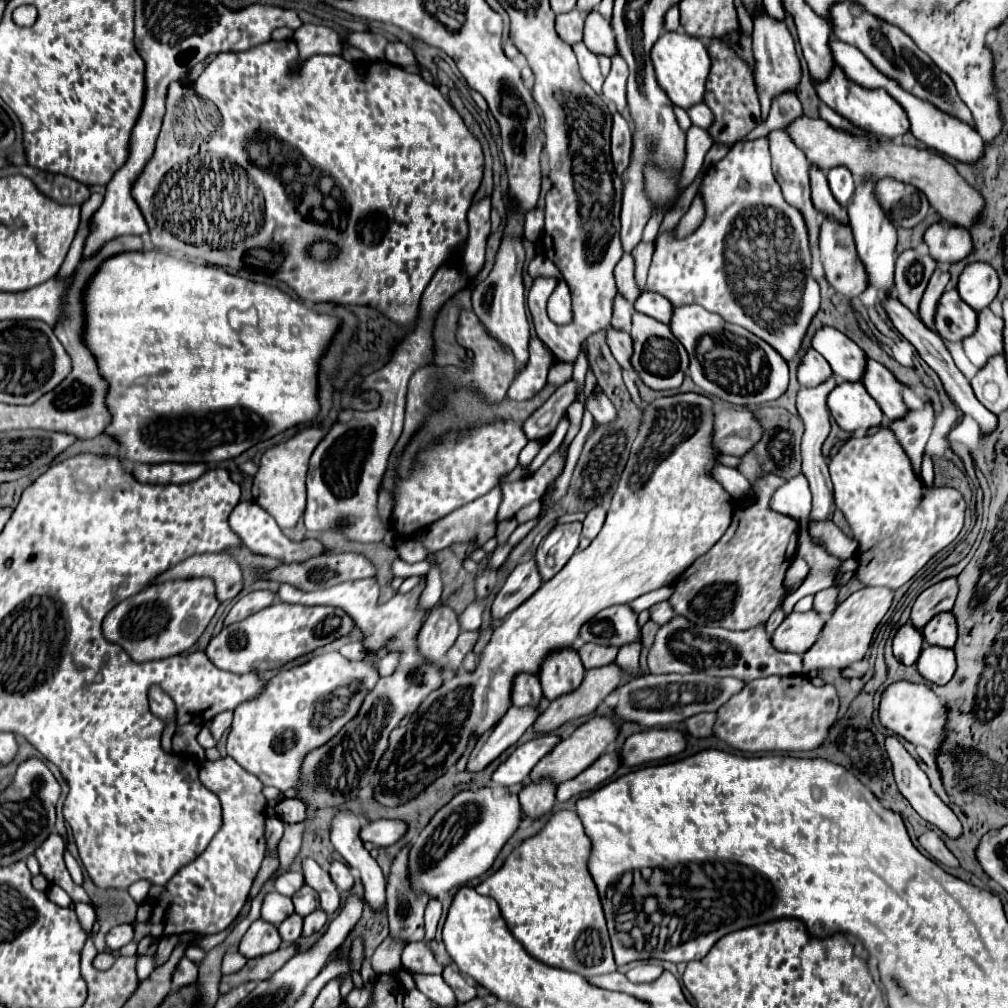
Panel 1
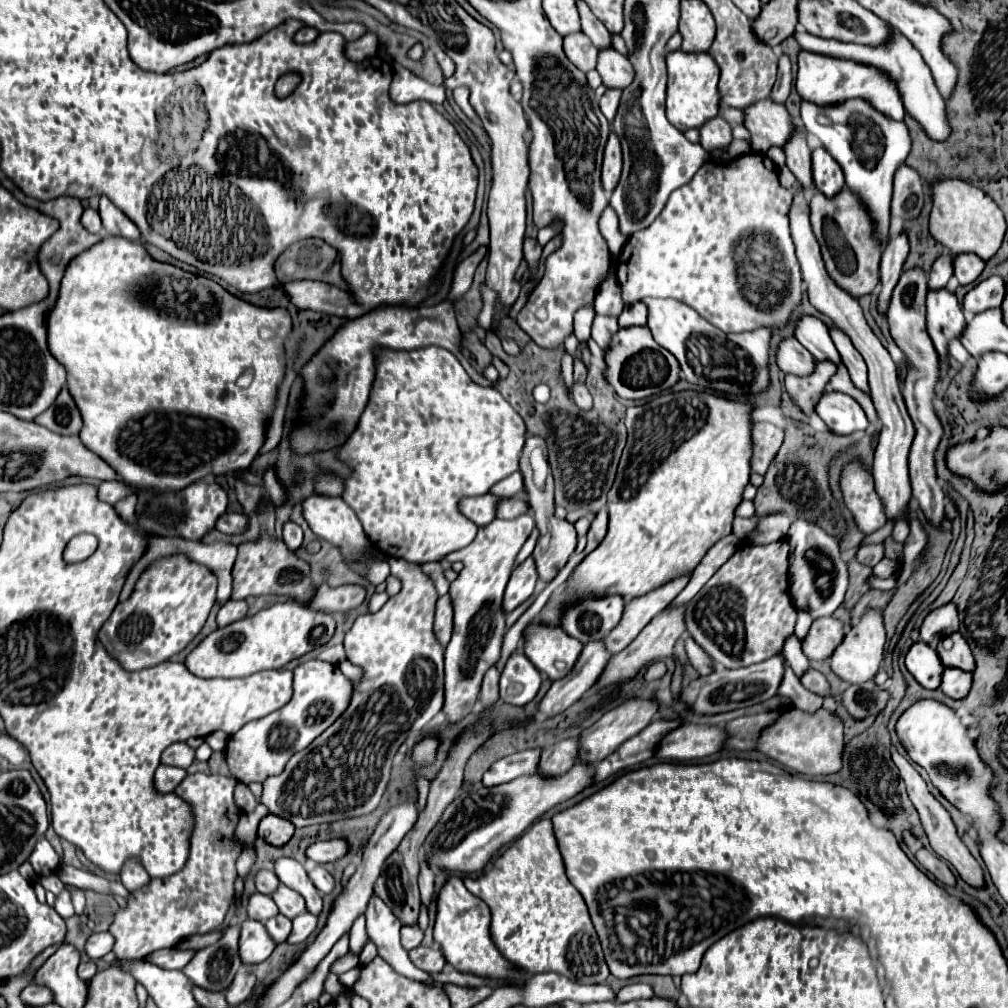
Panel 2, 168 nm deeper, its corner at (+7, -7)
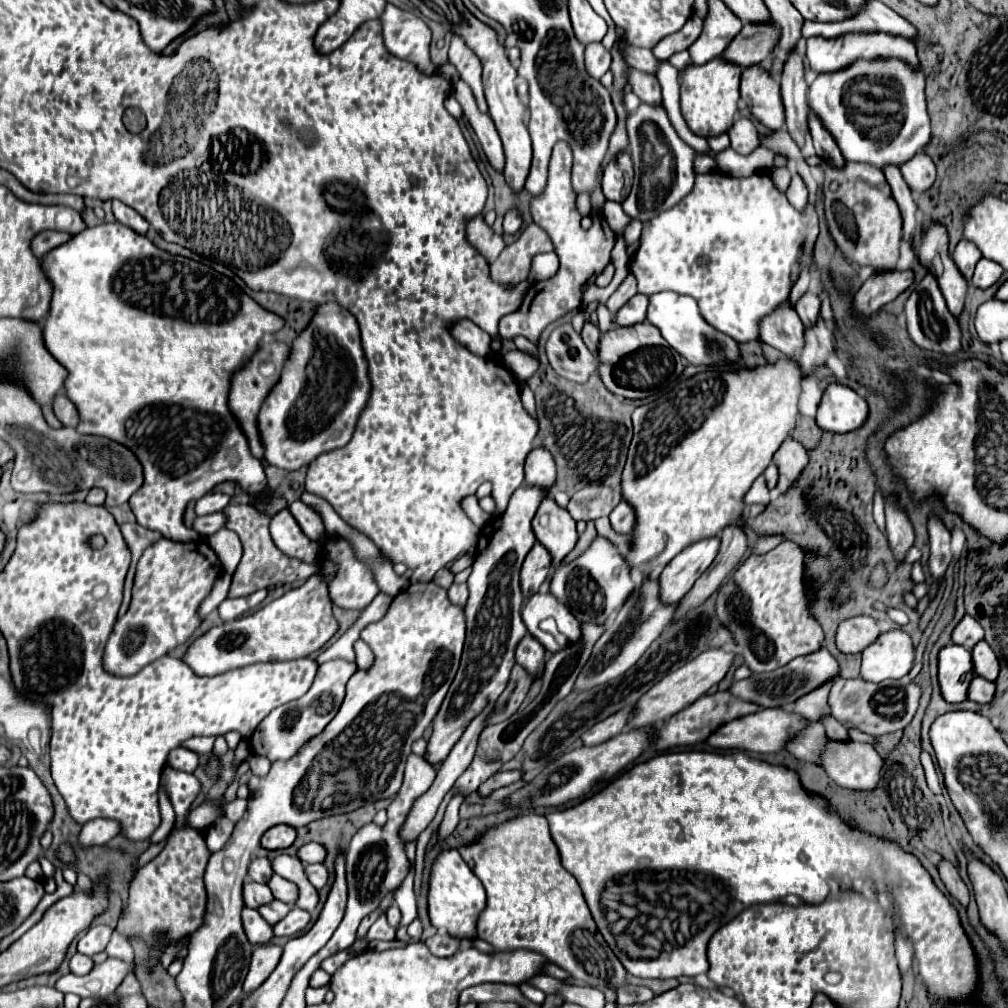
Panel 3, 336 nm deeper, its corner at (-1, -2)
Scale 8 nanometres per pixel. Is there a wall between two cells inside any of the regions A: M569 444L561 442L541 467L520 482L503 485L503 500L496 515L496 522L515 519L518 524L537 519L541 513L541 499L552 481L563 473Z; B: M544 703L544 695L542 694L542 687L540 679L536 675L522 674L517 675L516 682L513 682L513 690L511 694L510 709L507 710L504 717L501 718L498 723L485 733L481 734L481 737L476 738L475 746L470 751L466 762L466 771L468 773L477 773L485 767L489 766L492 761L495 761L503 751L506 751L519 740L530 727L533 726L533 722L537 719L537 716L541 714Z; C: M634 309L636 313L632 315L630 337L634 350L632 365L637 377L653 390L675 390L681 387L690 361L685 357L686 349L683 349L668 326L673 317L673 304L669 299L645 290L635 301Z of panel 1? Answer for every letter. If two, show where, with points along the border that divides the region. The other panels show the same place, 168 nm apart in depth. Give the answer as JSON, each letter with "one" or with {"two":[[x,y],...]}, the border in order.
{"A":{"two":[[540,500],[531,502],[526,507],[523,506],[515,516]]},"B":{"two":[[542,705],[540,704],[534,708],[512,706]]},"C":{"two":[[636,312],[642,312],[667,324]]}}

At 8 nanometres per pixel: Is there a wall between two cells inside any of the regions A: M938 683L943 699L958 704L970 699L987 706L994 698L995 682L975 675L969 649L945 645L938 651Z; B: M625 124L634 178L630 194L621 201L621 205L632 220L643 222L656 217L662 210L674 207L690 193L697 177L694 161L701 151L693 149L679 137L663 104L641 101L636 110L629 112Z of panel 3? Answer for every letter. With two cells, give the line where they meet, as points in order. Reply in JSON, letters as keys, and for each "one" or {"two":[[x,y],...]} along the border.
{"A":{"two":[[975,675],[969,681],[966,689],[967,698]]},"B":"one"}

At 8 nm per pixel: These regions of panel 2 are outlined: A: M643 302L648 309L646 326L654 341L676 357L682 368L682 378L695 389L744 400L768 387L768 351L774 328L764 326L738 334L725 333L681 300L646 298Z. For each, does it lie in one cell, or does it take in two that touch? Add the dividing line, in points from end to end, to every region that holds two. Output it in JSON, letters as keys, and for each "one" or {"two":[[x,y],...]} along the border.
{"A":"one"}

